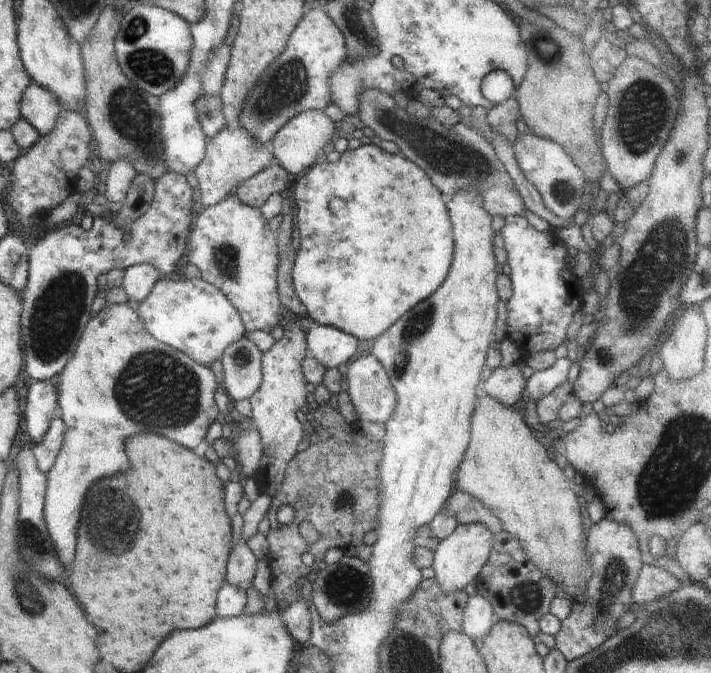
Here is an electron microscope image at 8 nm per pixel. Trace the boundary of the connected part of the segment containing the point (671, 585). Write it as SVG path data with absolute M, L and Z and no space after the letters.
M644 565L641 577L638 578L637 590L633 590L633 595L637 602L643 604L654 600L664 602L661 599L668 597L682 586L684 585L666 569L656 565Z

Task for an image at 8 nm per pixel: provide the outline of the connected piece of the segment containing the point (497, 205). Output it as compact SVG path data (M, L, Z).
M374 88L364 89L359 95L359 119L383 141L395 142L400 155L422 166L438 182L442 194L453 197L452 194L462 189L476 189L490 214L524 216L526 206L521 193L484 135L464 124L445 126L439 120L416 118L398 106L398 98L393 96Z

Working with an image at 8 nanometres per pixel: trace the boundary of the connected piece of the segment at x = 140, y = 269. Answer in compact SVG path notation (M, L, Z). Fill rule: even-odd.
M144 263L125 271L125 292L128 298L142 304L152 293L158 280L164 277L153 264Z

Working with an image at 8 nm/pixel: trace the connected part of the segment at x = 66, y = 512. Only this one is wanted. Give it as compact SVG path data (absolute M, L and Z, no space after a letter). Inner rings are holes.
M119 303L113 305L107 305L97 311L94 318L89 322L86 332L80 341L77 353L75 357L70 361L70 364L65 368L65 372L60 375L57 380L57 389L59 392L59 404L60 413L66 419L69 426L67 439L60 453L55 467L49 472L49 492L47 497L47 521L49 524L50 534L54 539L57 546L57 553L60 560L72 568L77 558L77 550L79 548L79 535L81 530L82 511L84 510L86 493L89 488L100 478L104 476L112 476L112 474L120 474L124 470L130 470L130 456L126 454L126 440L136 436L136 434L142 434L142 432L154 432L154 434L162 434L164 438L170 438L182 446L190 446L190 450L194 450L200 442L203 442L206 438L210 424L216 420L218 416L218 408L216 408L216 402L214 402L214 390L218 386L214 374L210 367L204 366L197 360L193 359L185 352L176 350L174 347L168 346L166 343L158 342L156 338L143 321L139 311L130 308L126 303Z

